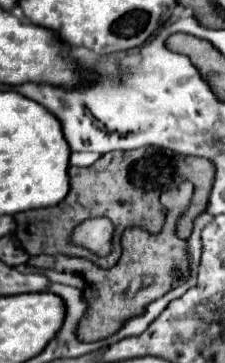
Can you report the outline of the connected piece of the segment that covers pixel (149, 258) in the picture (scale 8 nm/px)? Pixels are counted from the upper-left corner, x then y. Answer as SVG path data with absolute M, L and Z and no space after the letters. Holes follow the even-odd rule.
M185 180L181 182L181 196L167 198L167 222L159 234L143 232L139 228L127 228L121 236L123 254L113 268L103 270L85 260L83 272L77 272L79 276L85 278L83 298L87 300L87 312L77 326L77 338L81 342L97 342L101 338L115 334L125 320L141 314L149 302L157 300L159 296L163 296L171 288L177 288L183 280L189 278L189 268L187 268L189 258L185 252L187 244L185 240L175 236L175 222L181 216L181 212L187 208L191 194L193 194L193 184ZM145 274L153 276L153 284L147 288L143 286L141 278Z

